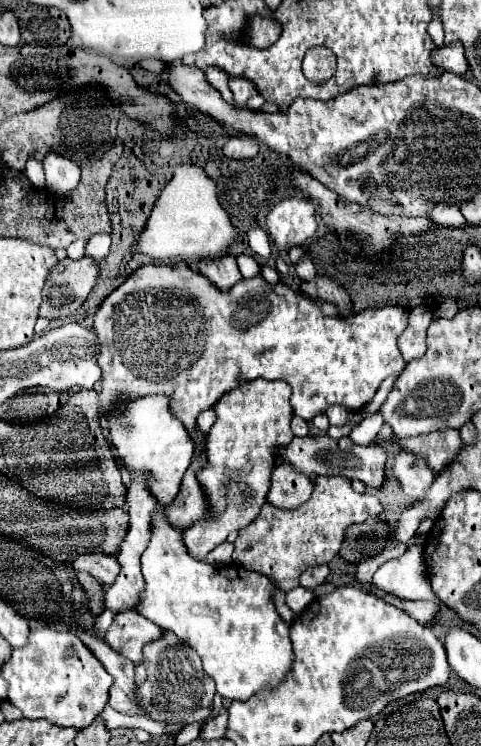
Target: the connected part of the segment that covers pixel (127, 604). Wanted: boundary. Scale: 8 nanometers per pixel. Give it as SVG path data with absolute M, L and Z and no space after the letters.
M127 471L127 477L129 477L129 487L127 487L125 503L127 503L127 513L129 513L129 529L121 543L121 553L117 553L119 575L117 575L115 583L105 591L105 609L113 611L113 613L123 613L127 609L133 611L141 601L141 593L145 589L145 579L143 579L143 573L139 567L139 559L151 539L151 515L153 515L155 507L159 505L155 495L151 495L151 491L149 491L147 471Z

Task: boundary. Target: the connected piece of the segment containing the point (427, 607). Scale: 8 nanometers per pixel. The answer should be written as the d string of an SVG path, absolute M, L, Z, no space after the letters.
M377 589L377 595L379 595L381 599L385 599L387 603L399 607L399 609L405 609L407 615L411 615L413 619L417 619L417 621L423 623L423 625L431 625L435 613L439 611L433 603L427 603L427 601L403 601L403 599L393 597L393 595L389 595L389 593L383 593L383 591L379 591L379 589Z

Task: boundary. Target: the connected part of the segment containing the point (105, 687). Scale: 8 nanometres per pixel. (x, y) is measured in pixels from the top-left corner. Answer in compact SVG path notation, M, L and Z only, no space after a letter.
M53 627L33 629L27 647L13 649L11 659L1 667L1 677L9 683L7 699L21 709L23 717L43 717L53 725L75 729L89 727L105 709L113 683L103 663L99 663L93 651L89 651L75 633Z

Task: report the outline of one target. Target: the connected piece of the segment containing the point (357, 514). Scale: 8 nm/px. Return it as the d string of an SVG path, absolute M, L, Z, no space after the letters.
M317 477L315 489L307 503L303 503L297 509L285 511L277 509L271 503L265 503L247 527L239 531L239 537L235 539L235 551L233 551L233 563L261 571L271 579L277 579L275 583L287 593L299 585L299 575L307 567L329 563L341 543L345 529L353 523L363 523L369 515L379 517L383 513L381 503L365 493L359 495L351 487L351 479L347 477Z

